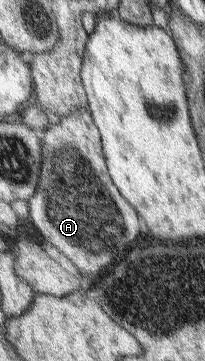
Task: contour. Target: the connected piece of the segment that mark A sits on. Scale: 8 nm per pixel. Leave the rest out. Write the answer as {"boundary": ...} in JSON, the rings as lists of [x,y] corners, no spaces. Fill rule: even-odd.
{"boundary":[[[89,108],[79,109],[60,119],[58,125],[47,128],[41,134],[42,171],[36,195],[28,202],[29,218],[37,231],[57,247],[81,274],[95,274],[105,270],[105,262],[113,262],[123,256],[141,234],[141,218],[137,210],[123,198],[111,180],[107,162],[103,156],[103,138]]]}

